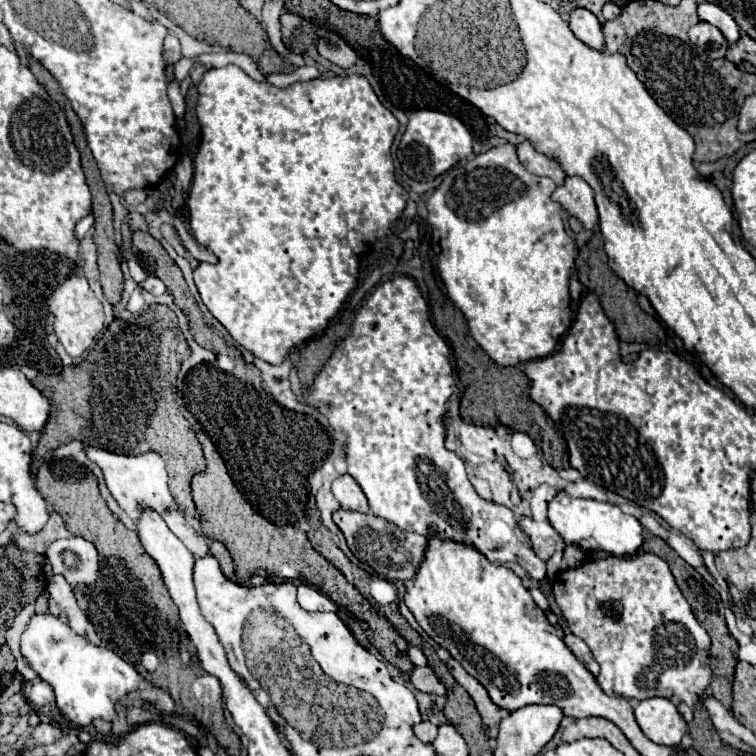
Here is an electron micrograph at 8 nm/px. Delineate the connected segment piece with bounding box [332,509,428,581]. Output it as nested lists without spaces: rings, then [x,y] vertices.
[[[338,509],[332,513],[332,519],[338,525],[338,529],[344,533],[346,543],[358,561],[372,567],[382,579],[390,579],[390,581],[412,579],[412,575],[416,573],[416,567],[420,565],[420,559],[424,557],[424,543],[428,541],[424,535],[402,531],[396,525],[372,513]]]

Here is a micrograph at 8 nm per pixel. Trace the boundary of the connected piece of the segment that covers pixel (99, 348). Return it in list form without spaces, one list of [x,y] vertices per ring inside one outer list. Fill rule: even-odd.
[[[154,303],[136,319],[114,319],[90,353],[92,355],[88,355],[78,365],[64,367],[60,375],[40,377],[36,383],[36,387],[50,401],[50,417],[40,433],[40,443],[32,459],[32,471],[36,471],[34,465],[44,453],[60,447],[60,441],[82,441],[84,445],[120,455],[142,455],[146,451],[156,451],[166,461],[172,483],[170,491],[180,511],[190,517],[198,517],[198,511],[192,501],[190,481],[196,473],[204,471],[206,461],[190,423],[184,419],[176,403],[176,375],[180,371],[182,361],[190,357],[190,349],[186,349],[186,339],[178,327],[176,313],[166,305]]]

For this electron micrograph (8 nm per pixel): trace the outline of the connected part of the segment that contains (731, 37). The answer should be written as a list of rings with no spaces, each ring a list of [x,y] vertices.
[[[700,3],[698,5],[698,17],[722,31],[722,35],[728,39],[728,43],[736,43],[740,39],[740,31],[732,15],[728,15],[722,7],[714,3]]]

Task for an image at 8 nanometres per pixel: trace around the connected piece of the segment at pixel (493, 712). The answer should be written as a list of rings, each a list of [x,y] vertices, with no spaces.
[[[450,659],[450,661],[446,661],[446,665],[448,665],[450,673],[454,675],[454,679],[456,679],[456,681],[470,693],[470,697],[474,699],[476,709],[478,709],[478,713],[482,715],[482,721],[484,721],[484,727],[486,727],[486,735],[492,737],[492,739],[496,739],[498,723],[500,723],[500,719],[502,719],[500,707],[492,703],[488,691],[486,691],[472,675],[468,675],[468,673],[460,667],[458,661]]]

